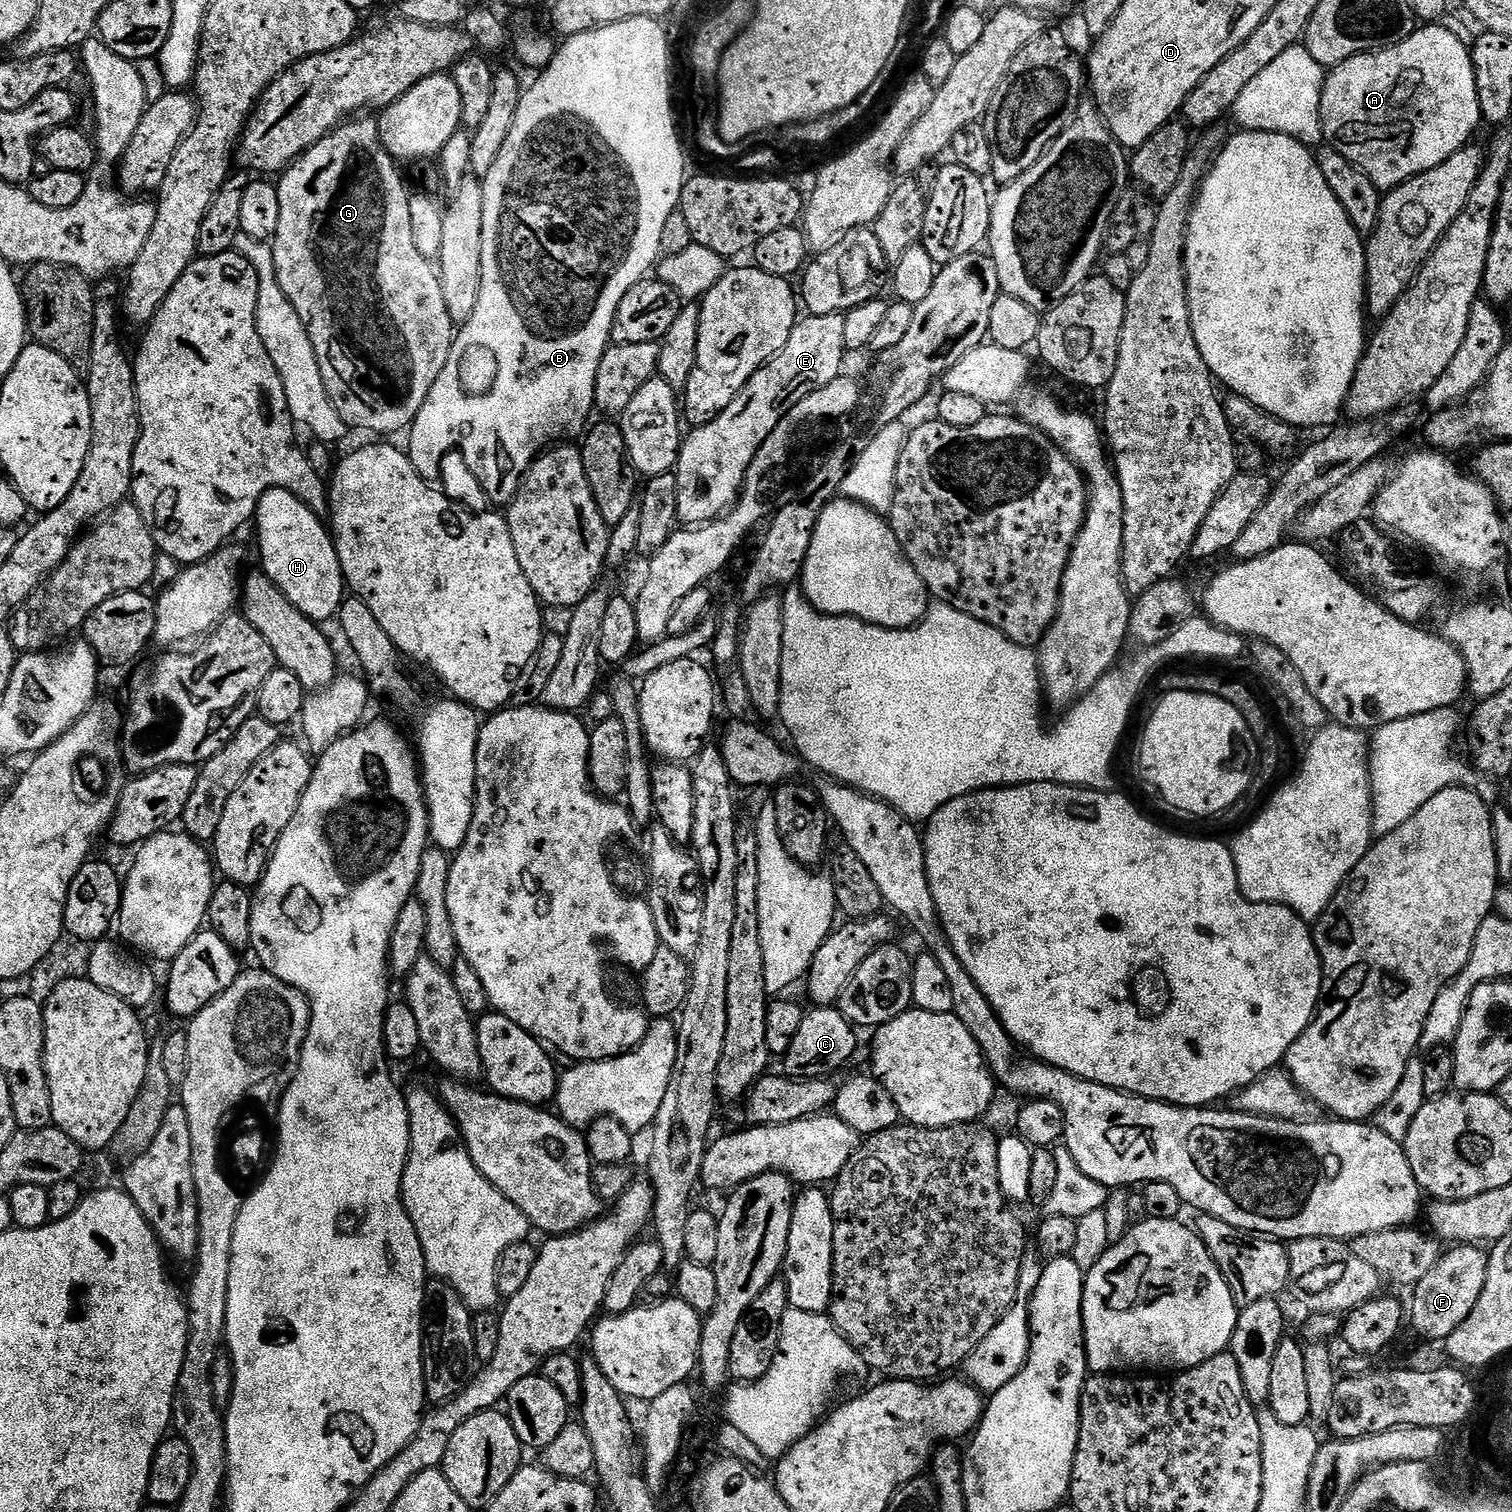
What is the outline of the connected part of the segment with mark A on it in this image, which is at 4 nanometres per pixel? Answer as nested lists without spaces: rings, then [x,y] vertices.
[[[1420,26],[1413,32],[1410,38],[1406,38],[1393,48],[1379,50],[1364,50],[1358,56],[1351,56],[1341,64],[1335,65],[1324,77],[1324,89],[1322,90],[1322,102],[1320,103],[1320,121],[1324,127],[1324,139],[1338,154],[1342,154],[1351,164],[1358,166],[1376,183],[1381,190],[1391,190],[1400,184],[1405,184],[1410,178],[1422,174],[1426,170],[1434,170],[1442,162],[1446,162],[1461,148],[1469,143],[1472,131],[1481,127],[1480,103],[1478,102],[1478,90],[1476,89],[1476,75],[1472,65],[1472,53],[1469,45],[1463,44],[1454,33],[1444,26]]]

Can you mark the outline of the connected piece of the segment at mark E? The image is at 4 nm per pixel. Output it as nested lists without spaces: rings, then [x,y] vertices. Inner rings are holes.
[[[811,314],[797,319],[794,330],[782,346],[782,350],[774,359],[758,369],[742,386],[742,390],[716,415],[709,424],[701,424],[691,429],[692,433],[683,437],[680,445],[680,456],[676,460],[674,475],[676,478],[676,493],[678,494],[677,521],[684,526],[703,526],[727,513],[735,505],[744,486],[744,476],[752,464],[753,458],[758,454],[760,448],[768,444],[768,435],[778,426],[778,422],[806,394],[814,394],[814,390],[822,390],[822,386],[830,386],[842,374],[840,368],[846,357],[846,326],[843,315],[822,314],[813,316]]]

